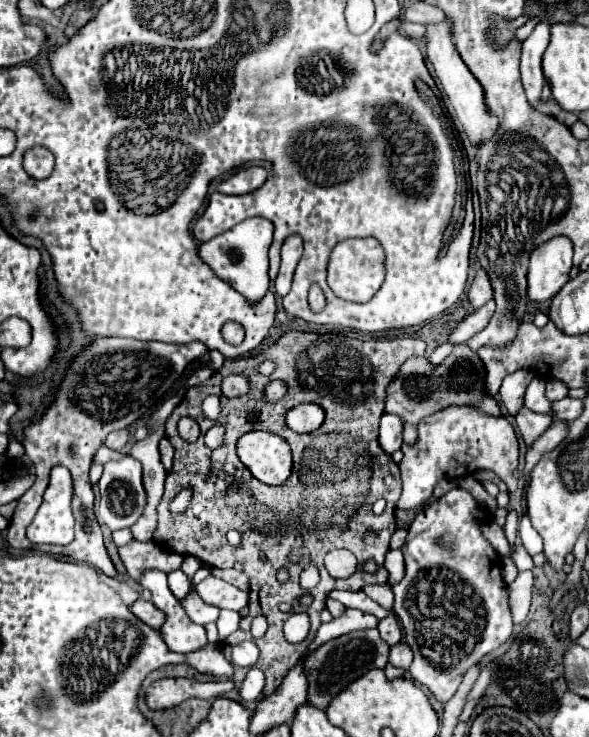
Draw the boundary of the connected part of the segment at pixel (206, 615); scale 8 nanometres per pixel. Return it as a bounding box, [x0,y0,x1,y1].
[180,588,218,624]

